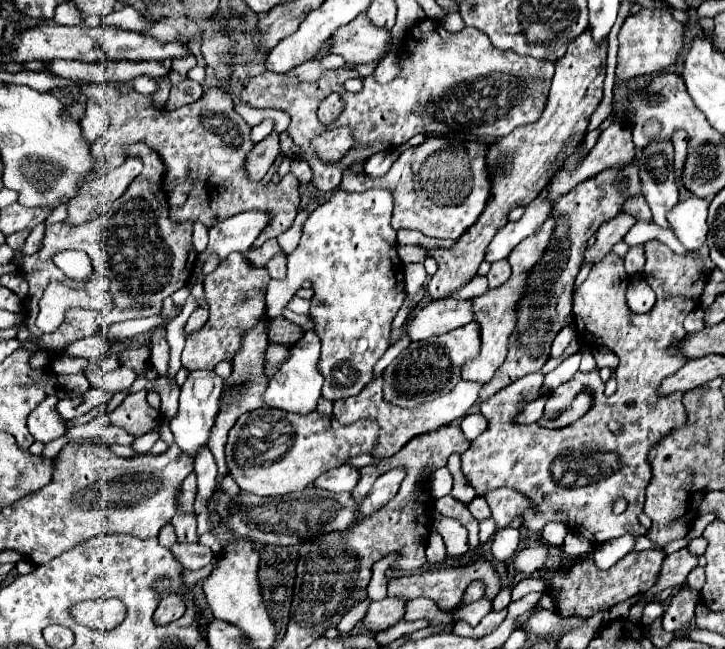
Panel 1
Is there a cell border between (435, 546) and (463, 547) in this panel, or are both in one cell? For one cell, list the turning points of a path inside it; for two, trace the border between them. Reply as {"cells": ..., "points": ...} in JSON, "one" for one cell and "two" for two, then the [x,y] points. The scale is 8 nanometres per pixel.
{"cells":"two","points":[[435,531],[439,532],[439,535],[441,535],[441,537],[443,538],[443,541],[446,545],[447,555]]}

